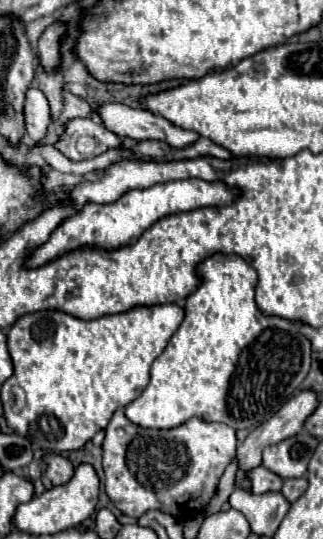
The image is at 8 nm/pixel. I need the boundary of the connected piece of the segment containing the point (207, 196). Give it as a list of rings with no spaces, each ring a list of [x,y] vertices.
[[[183,179],[183,181],[157,183],[149,189],[125,193],[117,203],[111,203],[111,205],[85,205],[83,213],[77,213],[75,217],[69,217],[67,221],[63,221],[63,225],[55,229],[55,233],[51,233],[49,241],[43,247],[35,249],[27,265],[31,267],[45,265],[47,261],[53,261],[55,257],[71,249],[79,249],[83,245],[95,245],[101,249],[117,249],[121,245],[131,245],[143,235],[145,229],[149,229],[157,219],[165,215],[191,211],[197,207],[229,205],[231,201],[235,201],[235,197],[237,197],[237,191],[227,189],[219,181],[209,183],[203,179]]]

